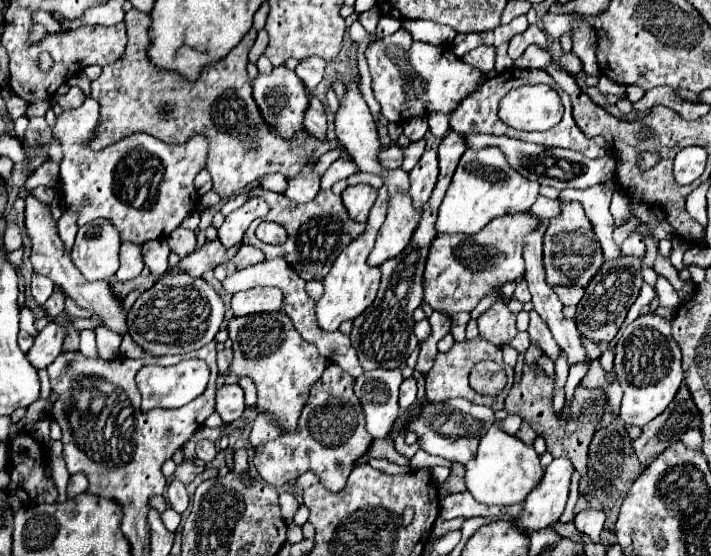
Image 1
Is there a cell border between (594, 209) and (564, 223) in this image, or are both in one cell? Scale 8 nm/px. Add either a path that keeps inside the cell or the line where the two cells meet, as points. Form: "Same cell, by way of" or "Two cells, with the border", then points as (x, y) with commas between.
Two cells, with the border (561, 201), (580, 202), (580, 205), (583, 205), (585, 216), (591, 222), (593, 232), (599, 241), (600, 249), (603, 251), (604, 260)

